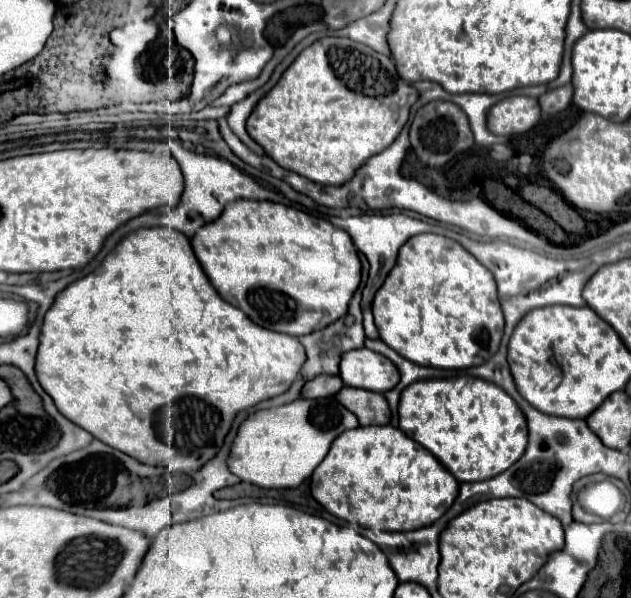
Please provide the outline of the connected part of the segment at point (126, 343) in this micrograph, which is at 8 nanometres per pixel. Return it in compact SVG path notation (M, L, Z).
M141 228L137 232L131 232L127 238L121 240L121 244L117 244L117 248L103 260L103 264L93 274L69 284L55 298L51 310L45 314L39 340L41 344L35 366L37 378L45 392L55 400L61 414L65 414L71 422L93 434L97 440L139 460L141 464L165 466L171 472L183 474L195 474L205 462L215 458L225 442L225 436L231 430L235 416L245 408L253 408L263 400L287 392L291 384L301 378L301 366L305 364L305 348L301 346L299 338L265 330L253 320L249 320L245 312L225 302L205 276L199 260L195 258L189 238L169 228Z

